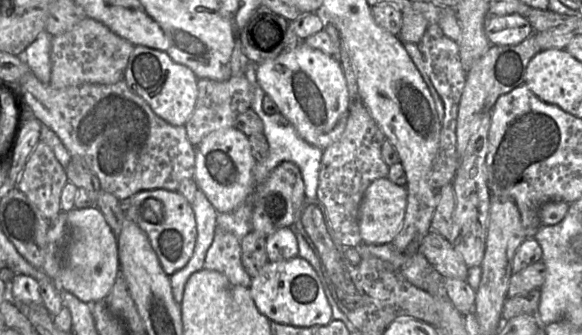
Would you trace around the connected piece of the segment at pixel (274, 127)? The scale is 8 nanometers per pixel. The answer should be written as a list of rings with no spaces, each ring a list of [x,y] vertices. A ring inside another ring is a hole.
[[[249,61],[246,66],[245,75],[251,84],[253,90],[253,99],[251,107],[253,111],[261,118],[264,125],[264,135],[267,138],[269,144],[269,153],[263,161],[256,161],[253,168],[253,180],[254,184],[260,184],[263,182],[269,174],[280,163],[289,161],[294,163],[300,170],[305,186],[305,196],[310,199],[317,198],[317,189],[319,185],[319,171],[321,168],[321,160],[323,156],[323,150],[317,146],[314,146],[304,139],[302,139],[294,126],[285,118],[280,112],[275,114],[267,114],[263,109],[263,99],[265,92],[260,87],[257,79],[256,64],[253,61]]]

